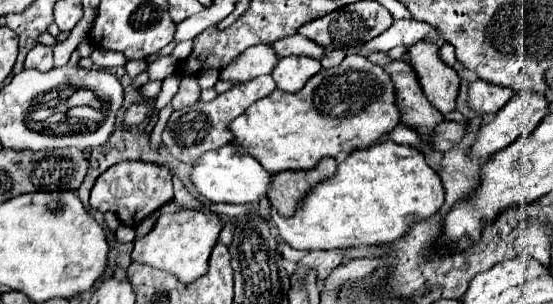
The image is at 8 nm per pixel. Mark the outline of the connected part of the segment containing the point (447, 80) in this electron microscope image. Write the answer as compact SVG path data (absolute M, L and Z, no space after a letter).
M420 40L408 46L406 60L414 68L426 100L442 114L456 110L460 76L440 60L438 46L434 42Z

